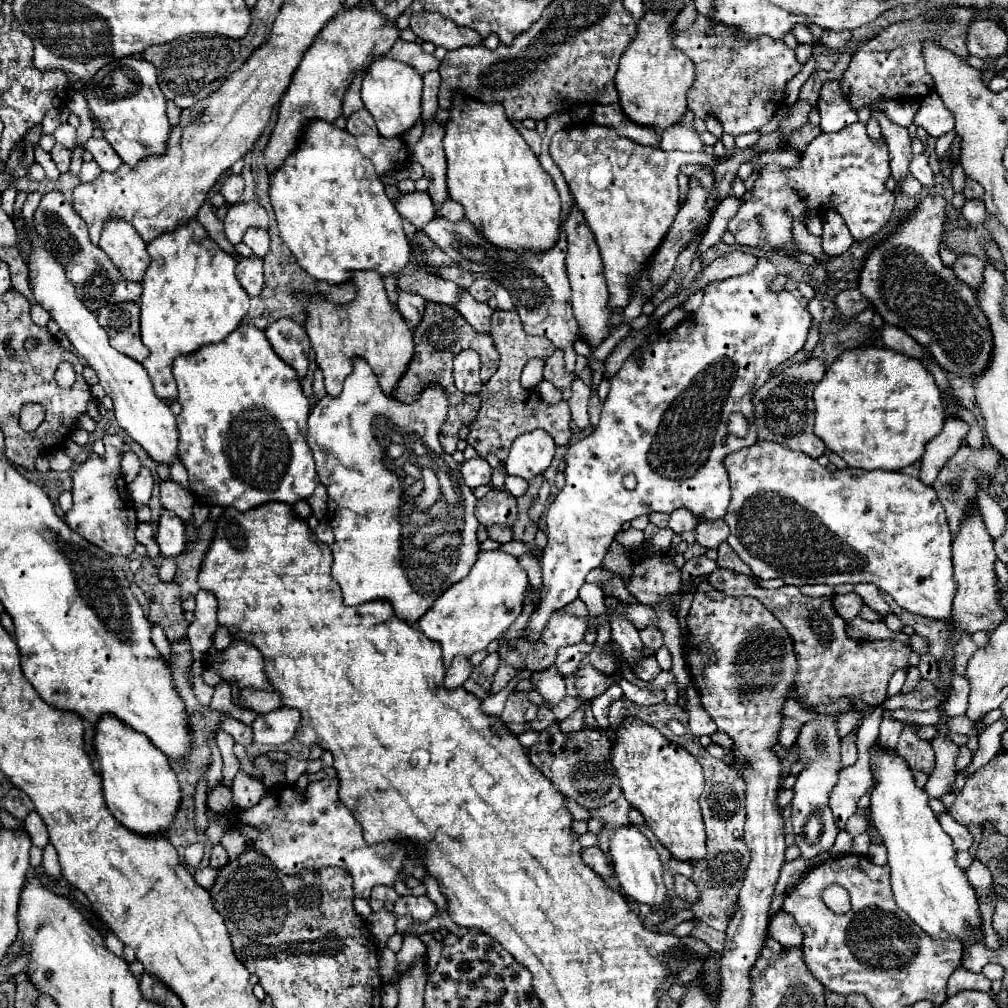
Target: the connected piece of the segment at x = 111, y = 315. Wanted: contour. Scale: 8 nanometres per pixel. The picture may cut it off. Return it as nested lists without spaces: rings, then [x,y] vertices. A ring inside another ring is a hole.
[[[119,302],[109,304],[97,314],[99,324],[107,330],[111,346],[129,358],[143,362],[149,356],[149,350],[139,338],[139,304],[137,302]]]

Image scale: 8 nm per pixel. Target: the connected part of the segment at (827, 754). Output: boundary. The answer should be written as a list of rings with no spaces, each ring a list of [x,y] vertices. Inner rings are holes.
[[[819,714],[815,720],[809,720],[801,726],[799,736],[793,744],[793,748],[801,748],[801,756],[797,762],[801,762],[805,768],[803,772],[797,776],[797,782],[793,786],[793,800],[791,800],[791,822],[793,822],[793,834],[795,834],[795,842],[801,848],[801,856],[805,858],[815,858],[817,854],[827,852],[833,842],[835,836],[839,832],[839,828],[835,826],[831,808],[829,808],[829,796],[831,790],[837,784],[839,778],[839,770],[843,768],[841,762],[841,736],[837,732],[837,718],[833,714]],[[811,814],[819,814],[821,818],[821,834],[817,838],[817,842],[809,842],[805,836],[805,822],[809,820]]]

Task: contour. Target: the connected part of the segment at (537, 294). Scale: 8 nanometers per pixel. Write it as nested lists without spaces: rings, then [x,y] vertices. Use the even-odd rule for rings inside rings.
[[[435,218],[427,226],[423,226],[423,232],[449,254],[453,262],[463,266],[465,270],[471,270],[475,274],[487,274],[497,284],[509,290],[515,310],[519,312],[519,318],[523,322],[523,328],[527,334],[533,336],[545,336],[549,338],[557,348],[565,352],[565,370],[573,374],[575,370],[575,352],[573,352],[573,340],[579,338],[579,328],[571,312],[571,288],[565,274],[565,254],[567,254],[567,240],[563,232],[563,224],[559,230],[559,240],[553,248],[545,252],[533,252],[533,250],[505,250],[497,246],[489,246],[487,240],[469,224],[467,218],[459,222],[451,222],[445,218]]]

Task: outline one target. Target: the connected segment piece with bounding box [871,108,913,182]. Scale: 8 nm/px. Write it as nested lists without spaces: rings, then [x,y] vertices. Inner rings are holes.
[[[871,108],[871,114],[873,118],[879,122],[881,126],[881,132],[883,132],[883,138],[887,142],[887,148],[889,148],[889,162],[891,162],[891,176],[895,178],[895,182],[903,180],[909,172],[909,162],[913,158],[913,152],[911,152],[911,138],[907,134],[907,128],[891,122],[887,118],[887,114],[883,114],[881,110],[877,108]]]

